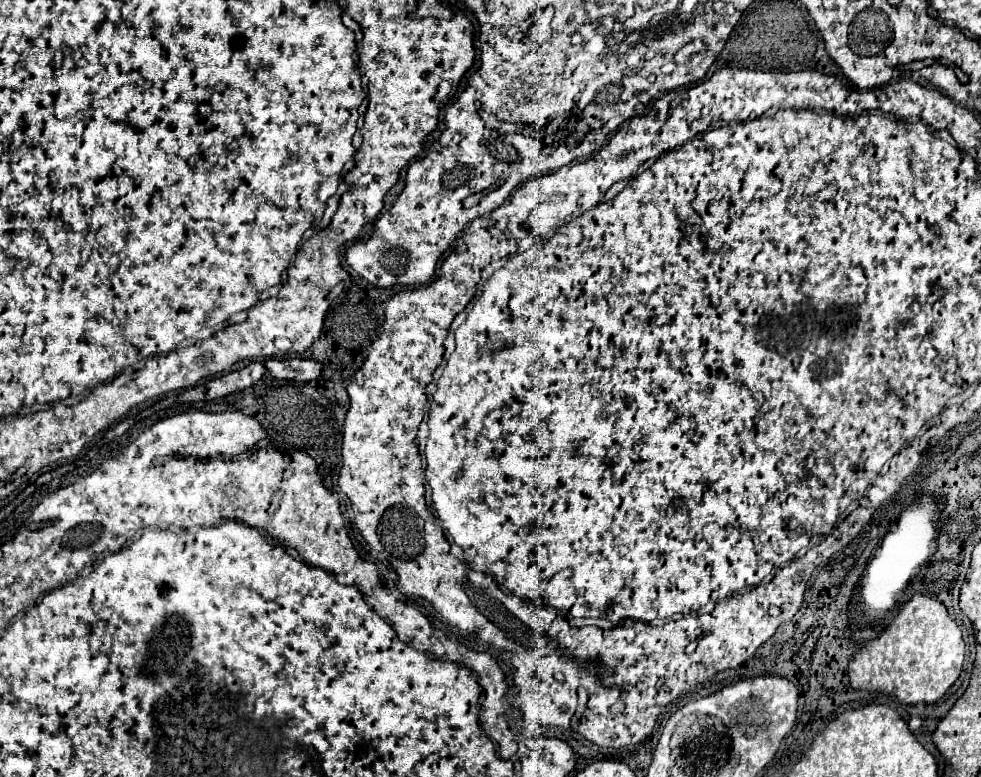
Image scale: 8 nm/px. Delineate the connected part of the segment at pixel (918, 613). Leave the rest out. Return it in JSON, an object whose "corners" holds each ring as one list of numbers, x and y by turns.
{"corners":[[914,595,904,603,888,629,854,655,848,665,848,675,854,689,890,693,906,705,936,703,960,677,964,653,962,631,946,607,938,599]]}

